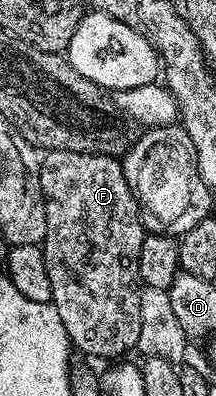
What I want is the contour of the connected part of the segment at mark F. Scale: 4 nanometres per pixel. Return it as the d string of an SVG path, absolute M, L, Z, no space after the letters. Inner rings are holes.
M51 149L41 158L40 187L42 198L46 200L46 237L40 243L44 257L44 268L48 273L51 283L51 302L54 309L60 315L60 323L64 323L66 338L71 346L78 349L87 358L90 357L114 357L112 359L125 358L129 349L133 350L140 339L140 278L138 276L138 256L140 255L140 243L144 236L144 221L140 216L138 198L134 196L134 190L126 182L126 172L122 169L121 160L117 157L108 157L103 153L81 153L80 151L68 151L67 149Z

